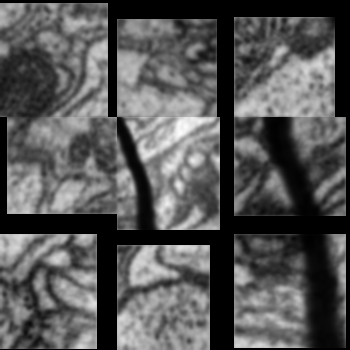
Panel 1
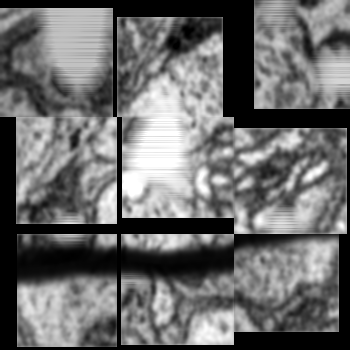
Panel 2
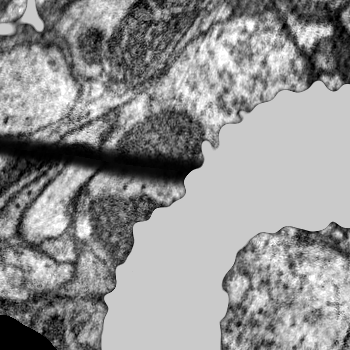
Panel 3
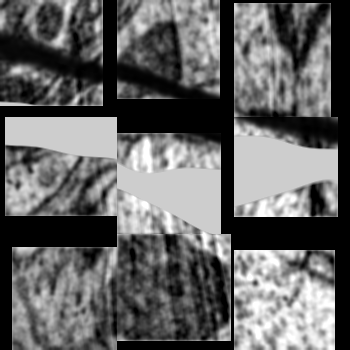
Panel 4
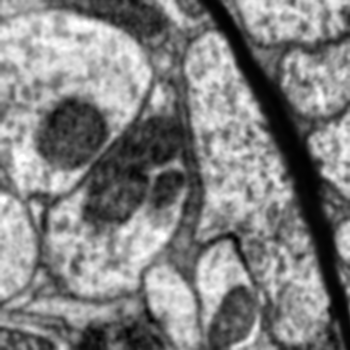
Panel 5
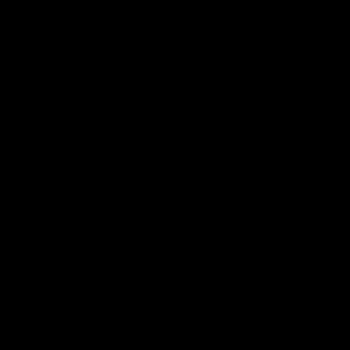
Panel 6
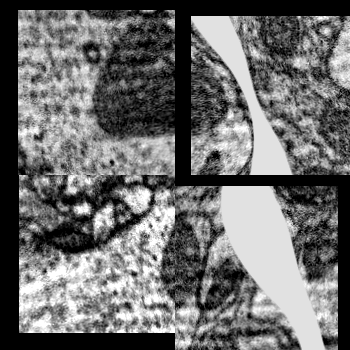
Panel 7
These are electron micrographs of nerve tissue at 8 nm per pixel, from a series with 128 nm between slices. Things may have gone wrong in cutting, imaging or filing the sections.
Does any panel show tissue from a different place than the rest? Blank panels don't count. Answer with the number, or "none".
5

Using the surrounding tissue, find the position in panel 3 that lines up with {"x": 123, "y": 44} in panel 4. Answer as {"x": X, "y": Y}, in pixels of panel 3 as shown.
{"x": 156, "y": 93}

